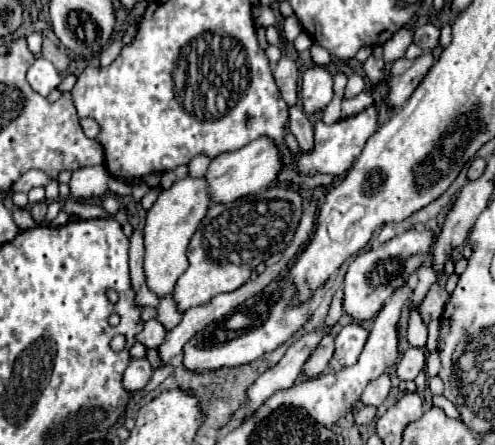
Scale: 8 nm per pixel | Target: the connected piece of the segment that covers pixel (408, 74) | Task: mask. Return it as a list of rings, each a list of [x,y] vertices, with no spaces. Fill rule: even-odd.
[[[430,52],[408,60],[408,58],[398,58],[388,74],[388,84],[390,84],[390,94],[388,94],[388,104],[392,108],[400,108],[412,92],[418,88],[420,80],[428,74],[430,66],[434,64],[434,58]]]

